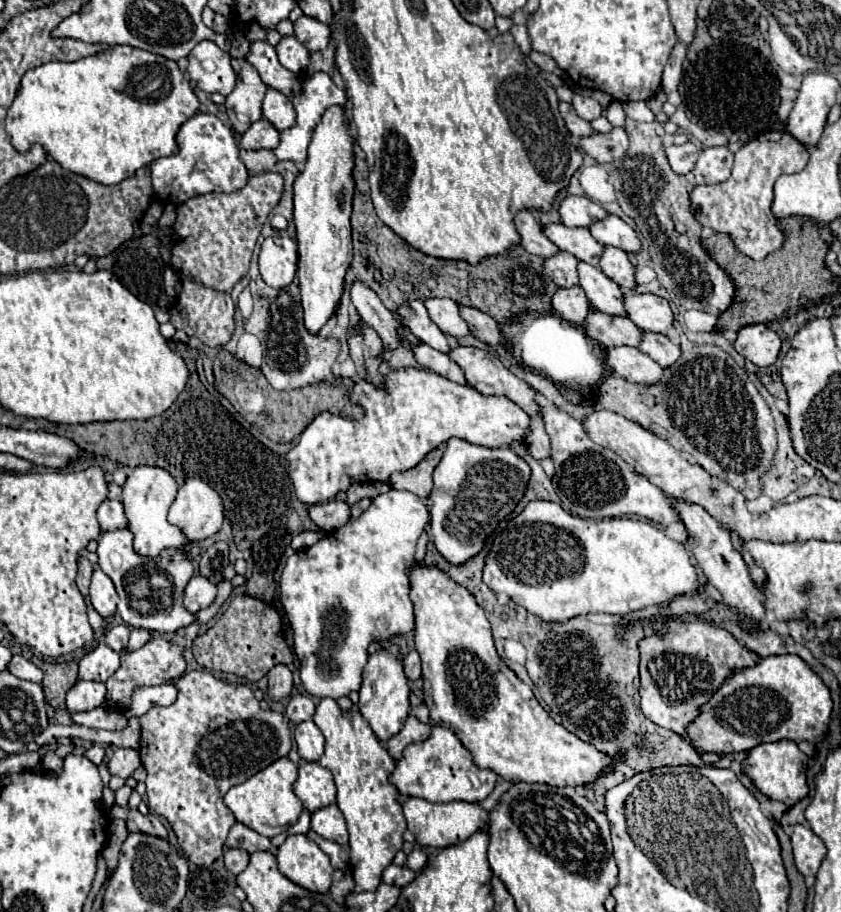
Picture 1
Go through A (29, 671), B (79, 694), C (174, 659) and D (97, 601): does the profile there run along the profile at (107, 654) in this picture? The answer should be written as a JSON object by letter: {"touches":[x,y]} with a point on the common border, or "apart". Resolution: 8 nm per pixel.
{"A":"apart","B":{"touches":[92,680]},"C":{"touches":[115,670]},"D":"apart"}

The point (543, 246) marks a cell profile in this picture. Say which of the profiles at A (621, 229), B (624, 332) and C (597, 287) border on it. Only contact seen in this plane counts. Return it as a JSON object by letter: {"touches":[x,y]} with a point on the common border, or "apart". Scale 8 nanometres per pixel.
{"A":"apart","B":"apart","C":"apart"}

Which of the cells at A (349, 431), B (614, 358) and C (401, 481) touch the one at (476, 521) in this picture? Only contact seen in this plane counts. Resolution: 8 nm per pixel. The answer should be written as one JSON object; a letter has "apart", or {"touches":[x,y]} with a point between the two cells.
{"A":{"touches":[473,443]},"B":"apart","C":{"touches":[433,471]}}

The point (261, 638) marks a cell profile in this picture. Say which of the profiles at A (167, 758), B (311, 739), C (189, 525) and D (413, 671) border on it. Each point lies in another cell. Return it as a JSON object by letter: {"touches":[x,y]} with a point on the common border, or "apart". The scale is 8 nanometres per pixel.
{"A":{"touches":[209,670]},"B":"apart","C":"apart","D":"apart"}

